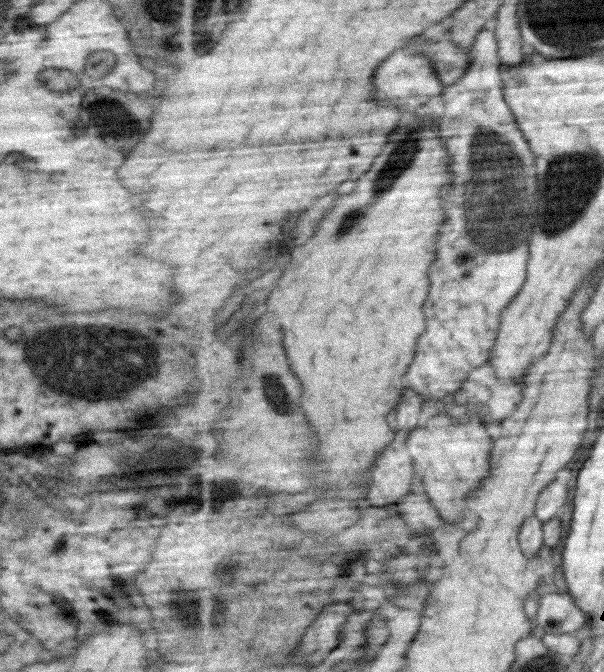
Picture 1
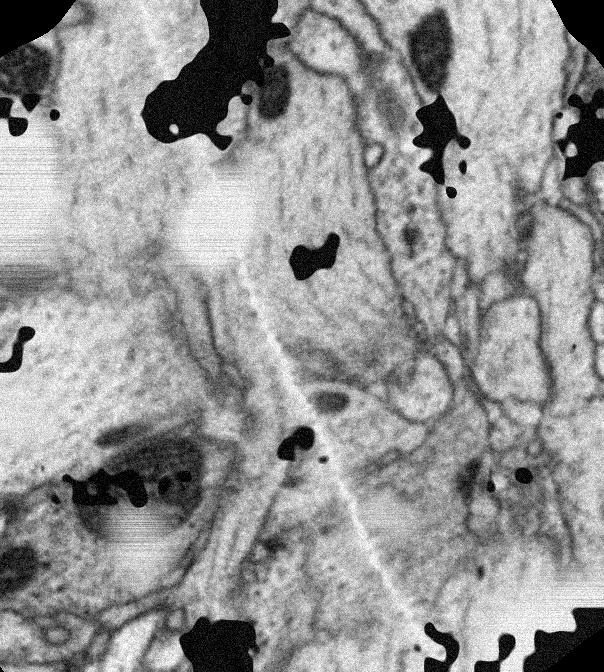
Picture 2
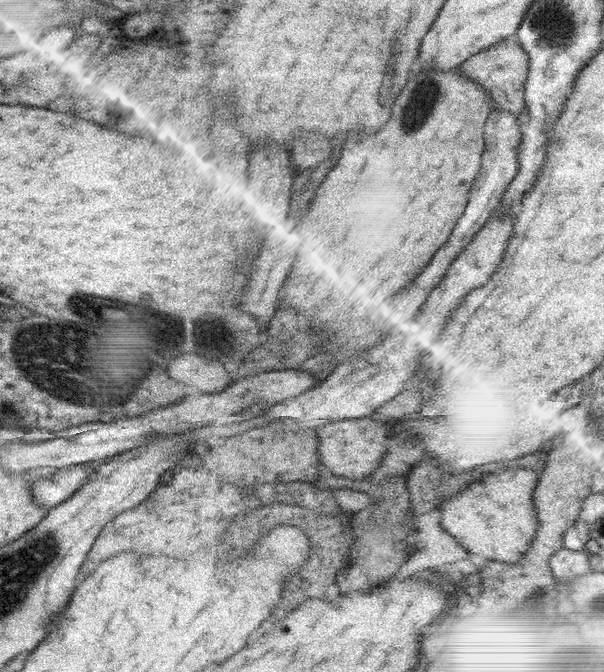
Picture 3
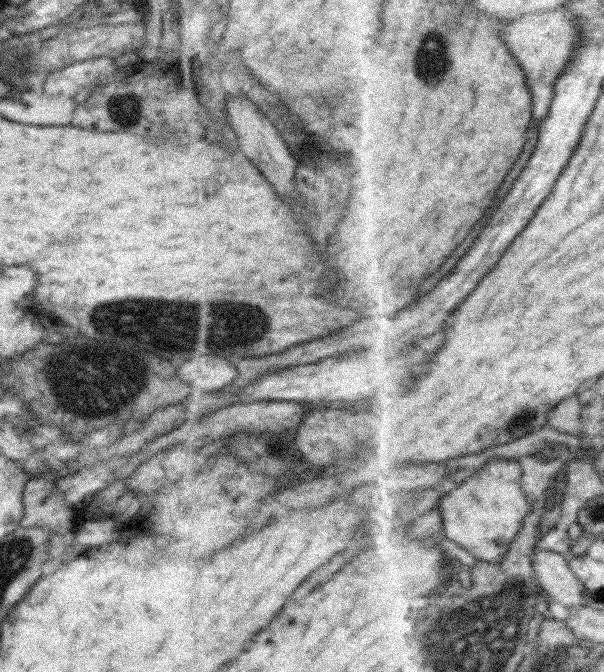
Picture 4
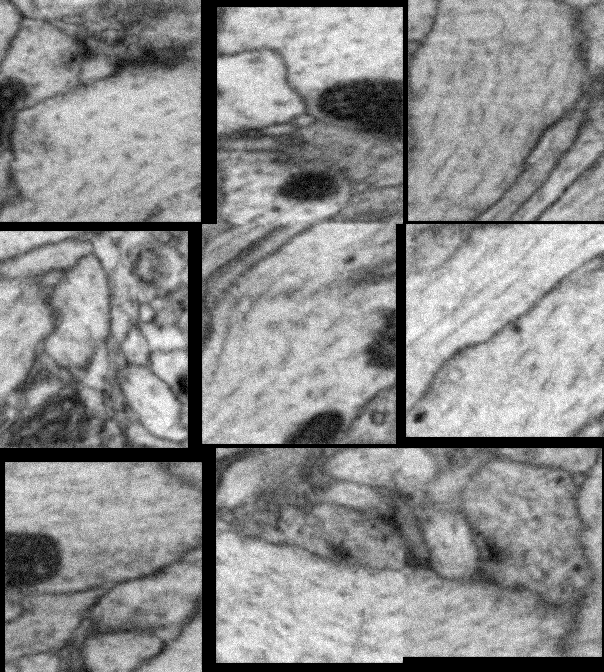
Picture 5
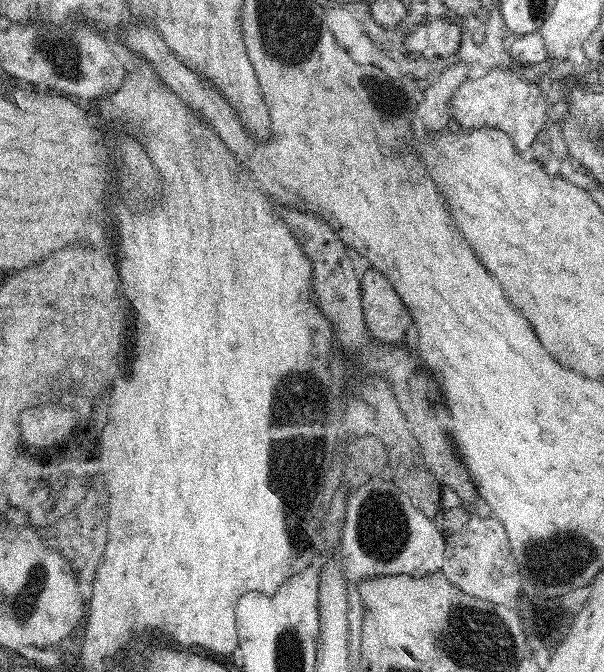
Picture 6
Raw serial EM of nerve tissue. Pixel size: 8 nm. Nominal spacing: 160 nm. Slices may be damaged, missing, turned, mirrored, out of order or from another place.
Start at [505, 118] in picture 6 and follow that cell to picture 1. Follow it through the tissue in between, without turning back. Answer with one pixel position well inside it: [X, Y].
[445, 459]

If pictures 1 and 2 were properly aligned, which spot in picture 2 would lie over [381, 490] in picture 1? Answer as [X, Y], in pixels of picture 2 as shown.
[445, 411]

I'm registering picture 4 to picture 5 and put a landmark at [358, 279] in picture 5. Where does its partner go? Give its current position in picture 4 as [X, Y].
[568, 282]

